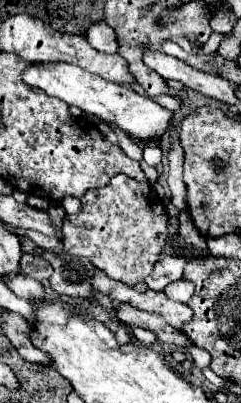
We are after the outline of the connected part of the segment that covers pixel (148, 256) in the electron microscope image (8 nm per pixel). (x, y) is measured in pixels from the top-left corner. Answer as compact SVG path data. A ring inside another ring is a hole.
M114 175L106 187L86 191L80 197L82 209L76 215L64 215L62 245L70 255L88 257L110 279L136 285L148 277L168 239L166 205L148 183L126 175Z

